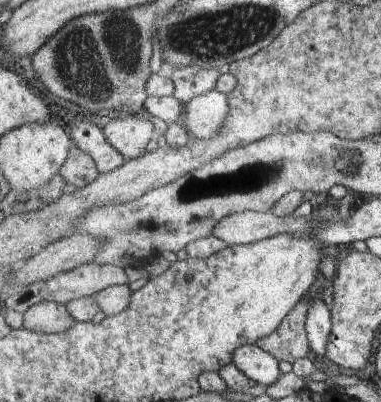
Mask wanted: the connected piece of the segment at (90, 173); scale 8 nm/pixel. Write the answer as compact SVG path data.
M74 144L70 151L70 158L61 168L60 174L67 180L81 189L92 184L99 177L99 168L96 161L78 145Z

